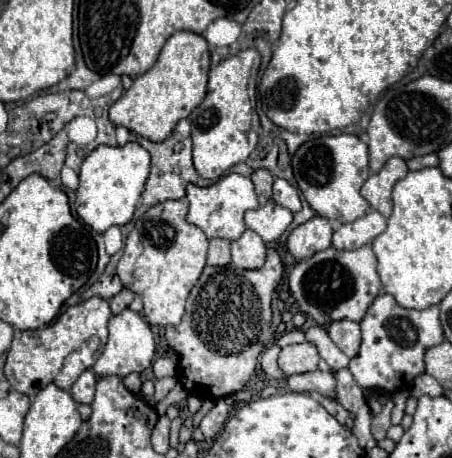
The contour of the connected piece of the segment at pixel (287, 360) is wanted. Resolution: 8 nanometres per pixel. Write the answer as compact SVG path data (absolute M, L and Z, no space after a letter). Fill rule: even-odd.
M298 343L298 345L286 345L280 351L278 365L286 375L294 373L304 373L304 371L314 371L318 369L318 351L314 343Z

